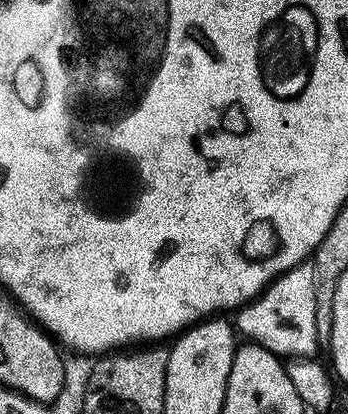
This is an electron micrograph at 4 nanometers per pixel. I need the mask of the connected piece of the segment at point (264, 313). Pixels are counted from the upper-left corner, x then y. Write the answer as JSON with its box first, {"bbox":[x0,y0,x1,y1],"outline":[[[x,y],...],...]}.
{"bbox":[250,263,320,359],"outline":[[[313,263],[298,265],[282,277],[277,277],[255,301],[250,302],[250,337],[255,345],[263,345],[269,353],[283,359],[313,358],[318,349],[320,335],[316,331],[316,292],[315,292],[316,267]]]}

